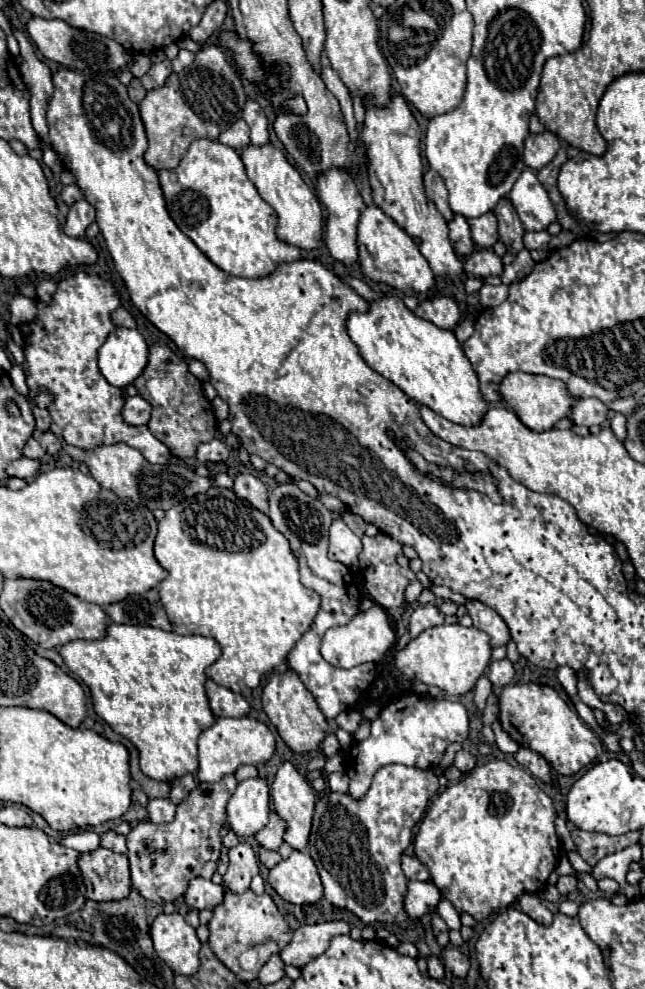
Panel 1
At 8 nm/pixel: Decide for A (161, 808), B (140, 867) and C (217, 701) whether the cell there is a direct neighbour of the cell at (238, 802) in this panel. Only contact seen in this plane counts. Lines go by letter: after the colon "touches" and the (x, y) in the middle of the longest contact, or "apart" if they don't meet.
A: apart
B: touches (226, 805)
C: apart

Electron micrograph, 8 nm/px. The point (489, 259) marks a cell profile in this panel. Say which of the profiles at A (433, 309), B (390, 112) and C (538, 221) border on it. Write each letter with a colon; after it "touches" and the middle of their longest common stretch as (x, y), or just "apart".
A: apart
B: touches (463, 268)
C: apart

